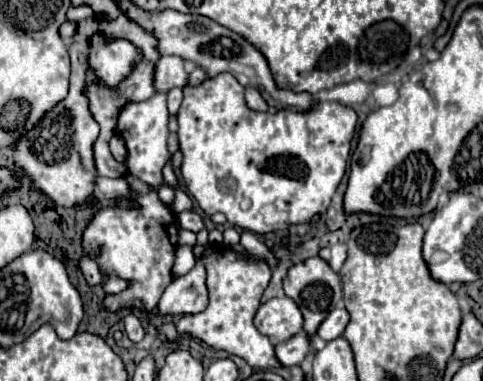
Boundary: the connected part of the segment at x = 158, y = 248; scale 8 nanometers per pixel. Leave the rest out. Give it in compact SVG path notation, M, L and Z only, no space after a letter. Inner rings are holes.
M148 192L138 198L138 210L122 210L118 206L110 206L98 210L92 218L90 226L84 232L84 248L92 252L92 248L100 248L100 254L94 256L100 270L108 276L116 274L120 278L132 280L132 286L116 296L106 296L106 308L140 308L142 312L152 310L164 288L172 282L170 268L174 262L176 242L178 242L178 224L168 206L158 200L156 192Z

